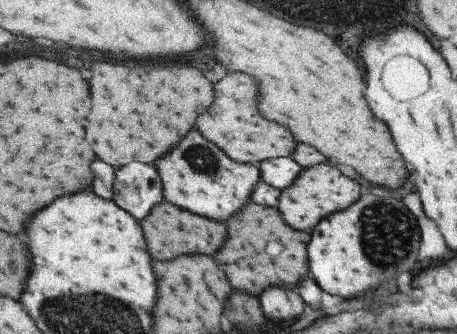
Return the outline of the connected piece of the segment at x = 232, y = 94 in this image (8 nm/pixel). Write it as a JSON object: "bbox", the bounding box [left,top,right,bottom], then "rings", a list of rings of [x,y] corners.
{"bbox":[195,72,295,165],"rings":[[[233,72],[215,84],[215,98],[211,108],[195,120],[195,126],[203,138],[212,142],[227,158],[238,163],[255,165],[269,158],[289,157],[295,148],[291,132],[287,128],[267,122],[257,112],[257,84],[253,78]]]}

